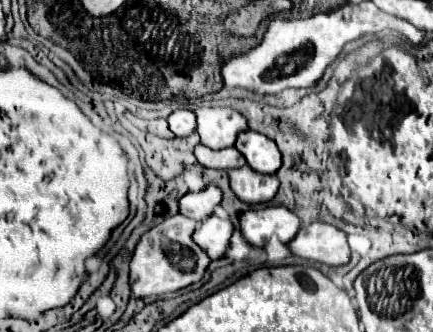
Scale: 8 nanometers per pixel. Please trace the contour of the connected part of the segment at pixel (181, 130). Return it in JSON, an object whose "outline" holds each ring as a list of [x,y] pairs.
{"outline":[[[177,109],[167,117],[169,129],[177,135],[177,137],[187,137],[189,133],[195,131],[195,115],[189,109]]]}

